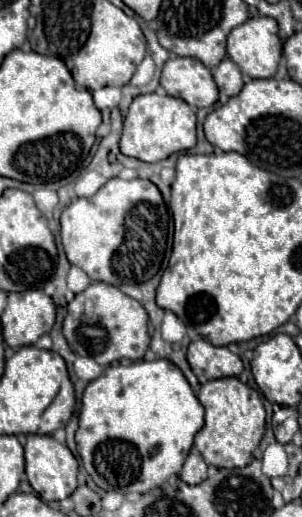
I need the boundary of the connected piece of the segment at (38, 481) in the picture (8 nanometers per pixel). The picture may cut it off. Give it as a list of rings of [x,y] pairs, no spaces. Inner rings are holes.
[[[27,435],[25,443],[25,473],[27,481],[35,489],[35,493],[45,501],[63,501],[67,499],[77,487],[77,471],[79,463],[75,455],[67,449],[67,445],[55,441],[51,435]]]

